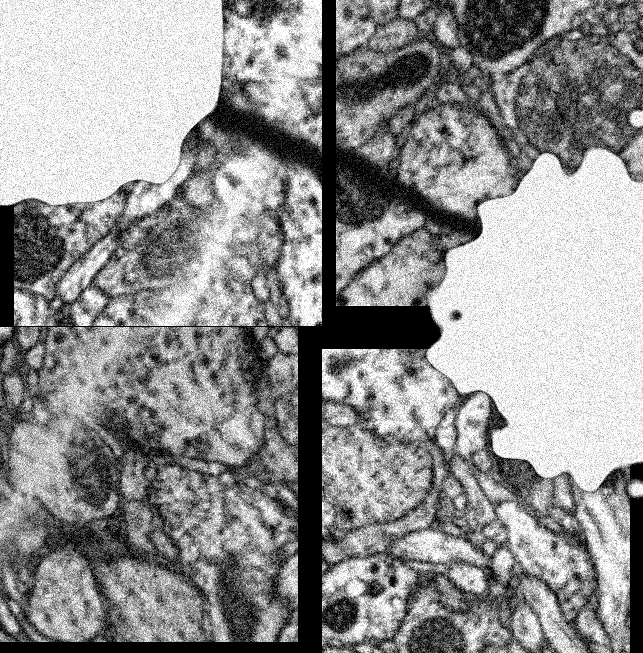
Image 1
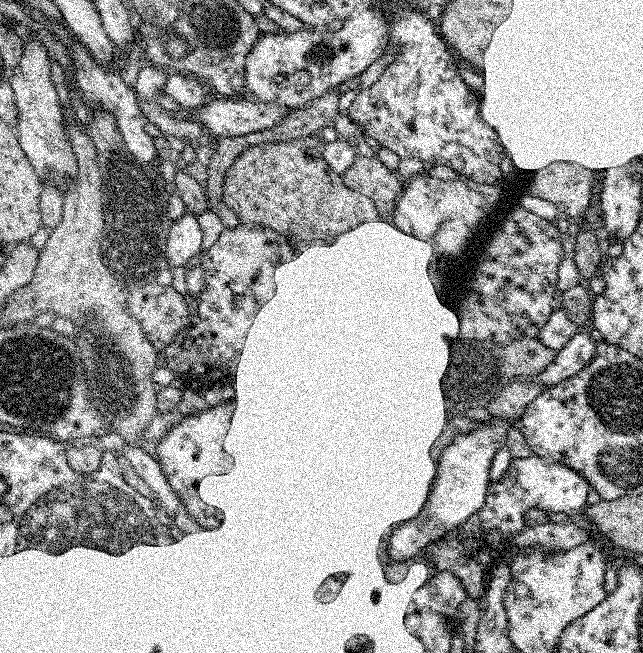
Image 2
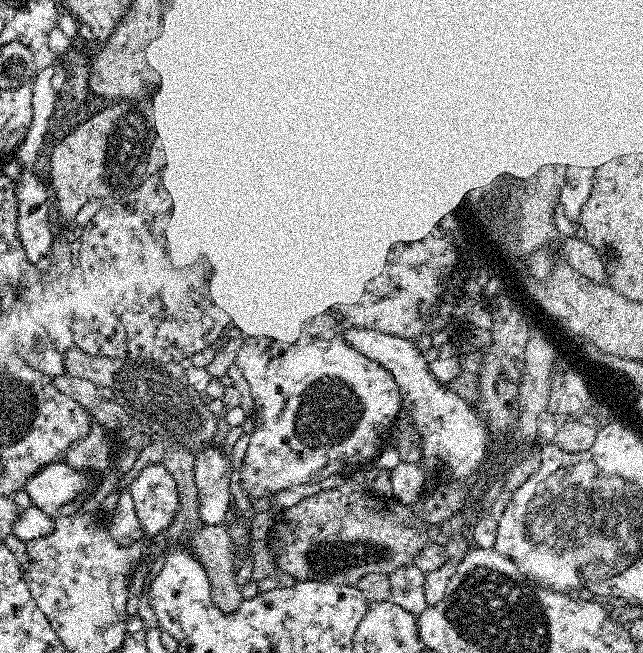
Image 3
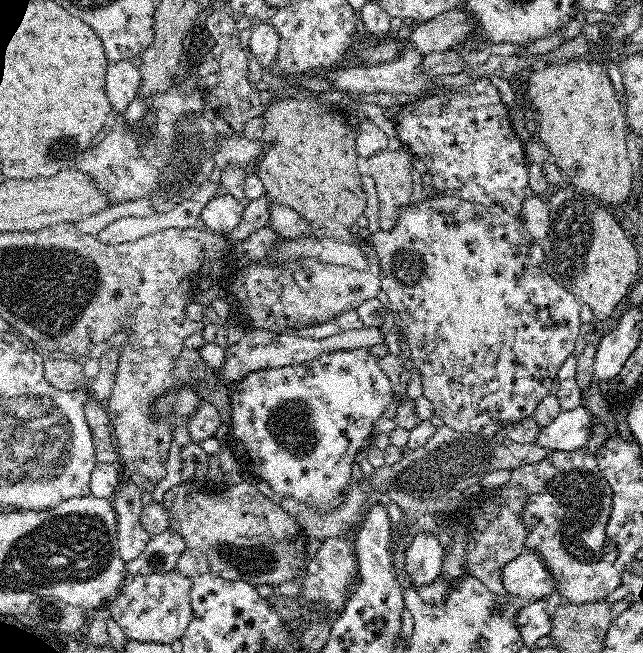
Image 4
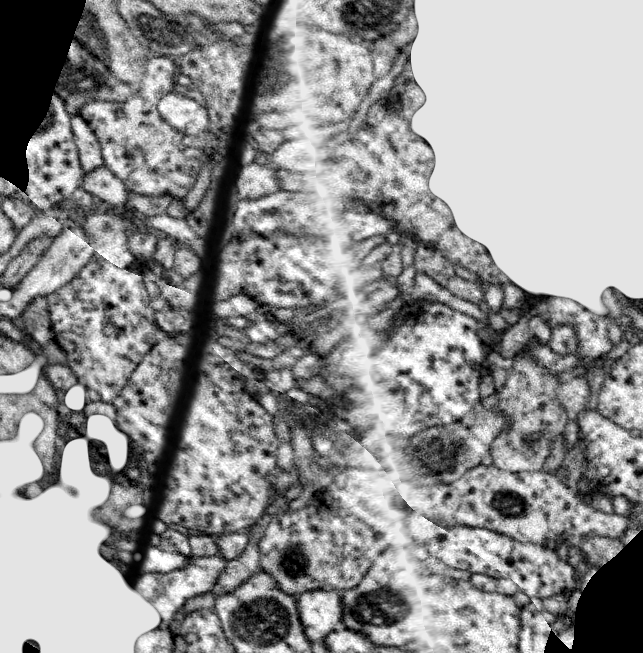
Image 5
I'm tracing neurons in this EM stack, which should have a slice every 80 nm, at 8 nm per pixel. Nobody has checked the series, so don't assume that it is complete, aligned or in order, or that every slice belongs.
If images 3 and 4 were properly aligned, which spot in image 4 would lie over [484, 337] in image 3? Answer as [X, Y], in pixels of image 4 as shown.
[183, 313]

